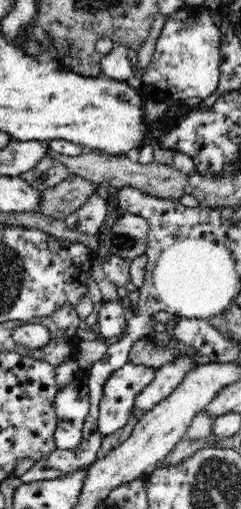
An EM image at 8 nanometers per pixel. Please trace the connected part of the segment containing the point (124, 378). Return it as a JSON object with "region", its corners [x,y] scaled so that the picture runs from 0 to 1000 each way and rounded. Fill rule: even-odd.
{"region":[[[523,713],[432,754],[411,792],[402,847],[423,859],[490,847],[531,831],[560,780],[631,752],[643,723]]]}

